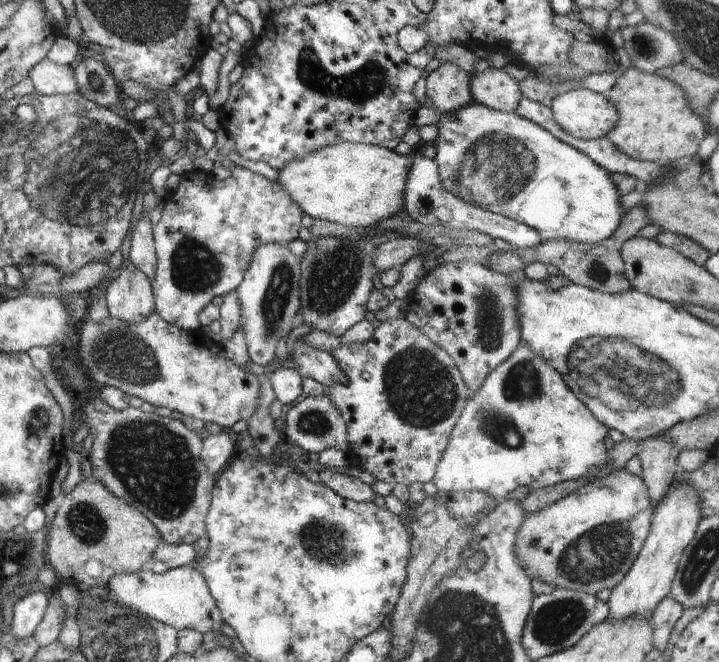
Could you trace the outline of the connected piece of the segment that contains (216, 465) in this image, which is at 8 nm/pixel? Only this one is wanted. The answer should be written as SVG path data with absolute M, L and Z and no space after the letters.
M224 429L220 434L211 435L204 440L200 461L210 475L213 476L223 470L233 456L234 437L230 430Z

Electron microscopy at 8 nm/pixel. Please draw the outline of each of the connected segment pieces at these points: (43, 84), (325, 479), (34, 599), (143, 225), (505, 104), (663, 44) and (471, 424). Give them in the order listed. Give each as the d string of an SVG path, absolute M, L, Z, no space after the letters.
M45 59L29 73L36 94L45 96L63 96L77 92L75 75L66 66L52 63L52 60Z
M325 467L320 472L320 481L341 498L358 503L373 503L375 500L371 486L347 475L344 470L332 472Z
M36 590L26 594L14 606L14 620L9 628L18 641L26 641L33 636L42 621L48 605L47 590Z
M144 209L134 228L130 242L130 261L139 270L144 272L148 279L153 278L153 273L157 267L157 257L155 256L155 243L153 242L153 228L151 224L150 210Z
M492 66L472 76L469 88L474 103L502 113L515 113L523 98L519 82Z
M643 21L637 26L618 30L624 39L624 48L630 57L630 67L645 74L653 74L659 69L683 62L680 44L672 34L662 28Z
M522 340L521 344L516 348L516 351L505 362L502 362L488 374L482 387L478 391L471 393L465 408L462 410L462 415L458 418L455 428L452 430L448 447L436 468L432 482L439 492L475 491L489 495L494 499L502 500L504 496L522 486L528 486L528 488L531 489L542 489L565 481L586 480L588 477L592 480L594 476L602 477L611 471L615 471L613 470L613 464L606 449L606 437L608 436L609 429L604 424L596 421L596 418L588 411L588 408L574 396L561 374L547 361L544 361L542 356L536 355L535 352L530 349L530 346Z

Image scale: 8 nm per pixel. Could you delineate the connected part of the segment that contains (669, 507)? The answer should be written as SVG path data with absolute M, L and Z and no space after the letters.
M672 484L664 499L656 504L648 539L645 541L639 556L634 560L628 575L612 590L612 594L610 594L610 599L607 602L609 609L608 620L624 621L632 616L648 617L653 614L656 606L666 596L669 596L670 590L672 589L671 585L678 571L681 555L688 547L688 544L694 539L698 524L702 519L699 502L699 493L693 487L688 487L687 485L674 487Z

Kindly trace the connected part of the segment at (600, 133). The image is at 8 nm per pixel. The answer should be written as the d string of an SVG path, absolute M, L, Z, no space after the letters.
M588 89L570 90L558 94L548 106L551 116L558 127L574 139L591 140L605 137L619 120L616 108L605 98Z

